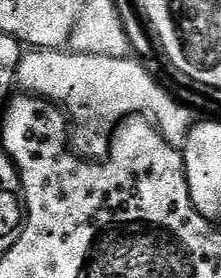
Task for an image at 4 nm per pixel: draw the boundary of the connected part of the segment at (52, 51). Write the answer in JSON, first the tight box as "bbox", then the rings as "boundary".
{"bbox":[16,48,194,160],"boundary":[[[36,48],[21,57],[16,81],[21,91],[55,102],[67,111],[75,125],[77,122],[82,129],[88,130],[87,153],[96,160],[107,155],[109,135],[129,114],[151,116],[168,143],[177,148],[183,147],[187,142],[188,133],[194,125],[189,107],[176,101],[153,78],[148,67],[132,56],[115,58],[78,54],[68,48]]]}

